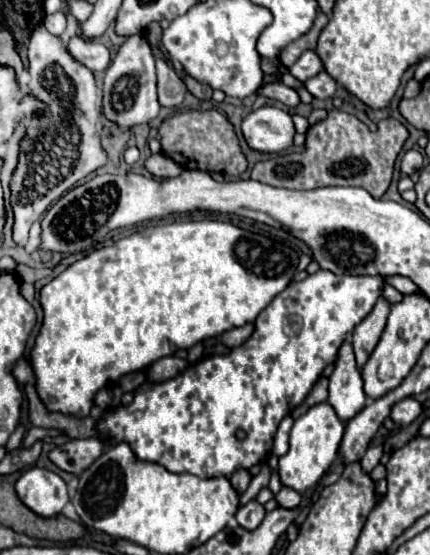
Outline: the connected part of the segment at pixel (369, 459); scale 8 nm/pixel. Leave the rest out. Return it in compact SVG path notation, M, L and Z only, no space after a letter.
M375 444L375 446L371 446L371 448L365 452L365 456L361 458L361 466L363 466L363 470L365 470L365 472L371 472L371 470L379 464L381 456L383 456L383 444Z

